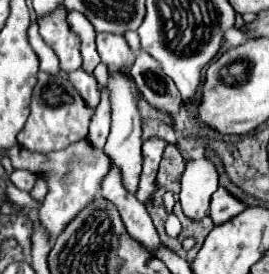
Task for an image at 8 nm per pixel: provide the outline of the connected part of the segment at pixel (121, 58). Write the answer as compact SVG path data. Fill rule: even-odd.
M97 33L97 51L101 61L113 71L129 71L135 59L135 53L129 49L125 37L117 33Z

